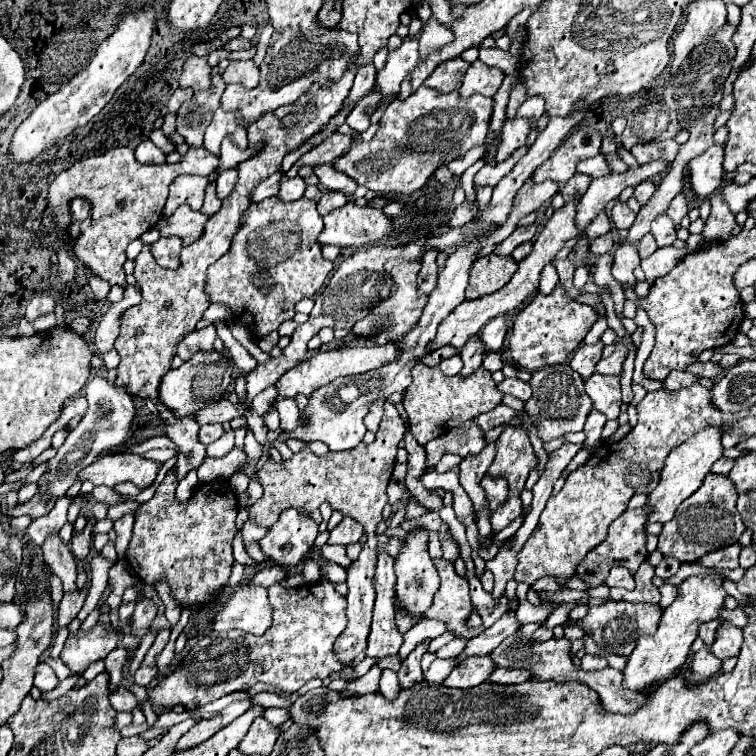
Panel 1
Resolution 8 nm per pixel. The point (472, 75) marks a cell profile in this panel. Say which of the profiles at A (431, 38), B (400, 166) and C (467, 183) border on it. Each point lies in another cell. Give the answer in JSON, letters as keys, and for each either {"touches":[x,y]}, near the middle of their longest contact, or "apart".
{"A":"apart","B":{"touches":[472,94]},"C":"apart"}

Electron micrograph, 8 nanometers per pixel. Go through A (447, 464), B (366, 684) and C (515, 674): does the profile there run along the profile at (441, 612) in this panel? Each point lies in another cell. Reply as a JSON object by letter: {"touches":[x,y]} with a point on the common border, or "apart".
{"A":"apart","B":"apart","C":"apart"}

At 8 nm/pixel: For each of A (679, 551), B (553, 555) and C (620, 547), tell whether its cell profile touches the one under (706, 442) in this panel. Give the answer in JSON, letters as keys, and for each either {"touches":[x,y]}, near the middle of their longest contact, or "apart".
{"A":{"touches":[686,498]},"B":{"touches":[685,441]},"C":{"touches":[647,513]}}

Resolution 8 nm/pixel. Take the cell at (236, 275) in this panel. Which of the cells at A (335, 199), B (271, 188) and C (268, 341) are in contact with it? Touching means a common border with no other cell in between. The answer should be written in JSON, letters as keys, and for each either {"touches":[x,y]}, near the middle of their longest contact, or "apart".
{"A":{"touches":[318,210]},"B":{"touches":[264,198]},"C":{"touches":[266,334]}}

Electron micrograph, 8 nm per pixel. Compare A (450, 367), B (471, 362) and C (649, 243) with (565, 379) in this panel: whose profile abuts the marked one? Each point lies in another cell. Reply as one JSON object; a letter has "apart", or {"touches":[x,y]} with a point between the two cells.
{"A":"apart","B":"apart","C":"apart"}

